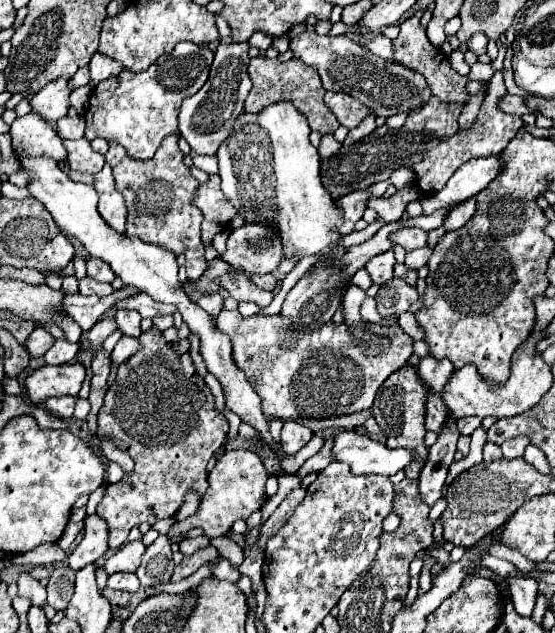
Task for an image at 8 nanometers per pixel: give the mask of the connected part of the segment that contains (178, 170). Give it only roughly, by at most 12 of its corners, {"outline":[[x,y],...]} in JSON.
{"outline":[[109,141],[129,237],[207,269],[199,183],[177,141],[149,161]]}

